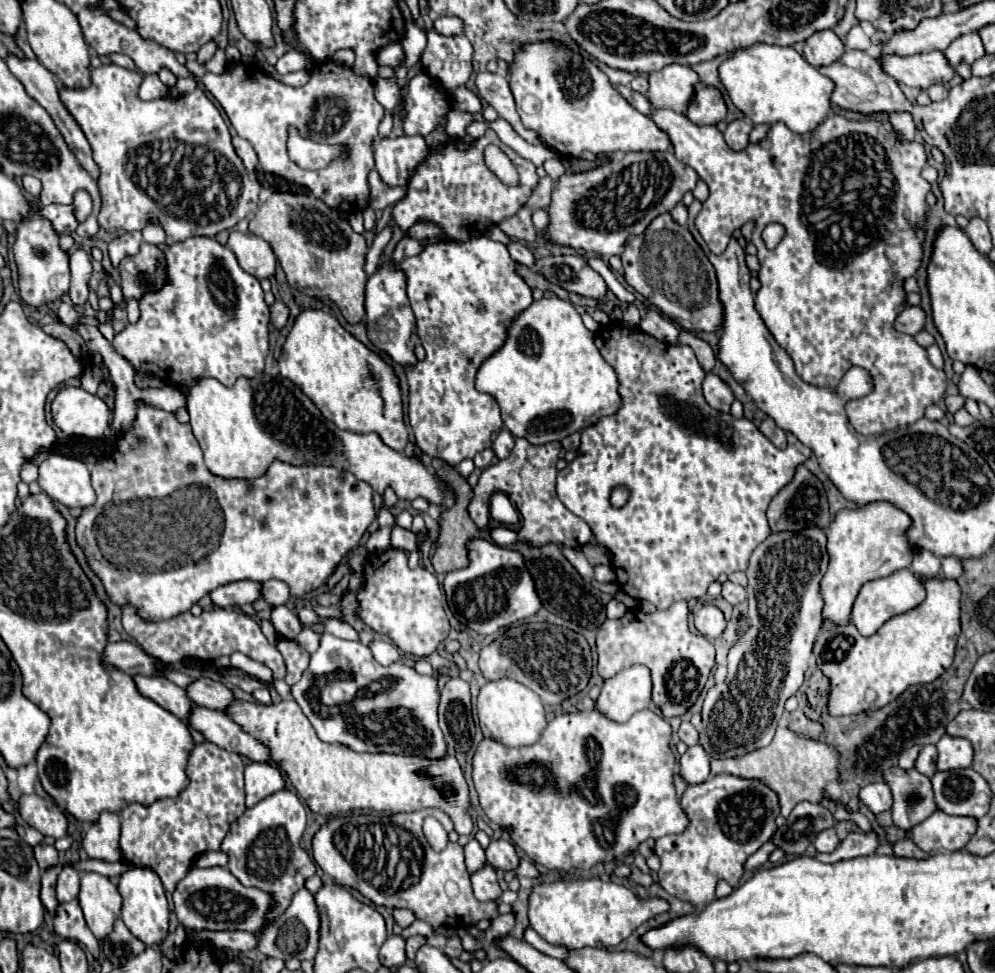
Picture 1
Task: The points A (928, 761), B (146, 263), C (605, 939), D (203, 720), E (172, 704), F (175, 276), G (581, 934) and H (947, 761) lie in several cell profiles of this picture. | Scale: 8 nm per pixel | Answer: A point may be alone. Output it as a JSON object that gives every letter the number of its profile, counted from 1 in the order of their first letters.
{"A":1,"B":2,"C":3,"D":4,"E":5,"F":6,"G":3,"H":7}

